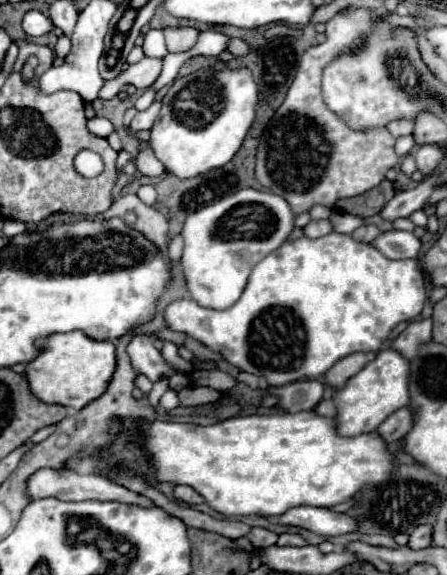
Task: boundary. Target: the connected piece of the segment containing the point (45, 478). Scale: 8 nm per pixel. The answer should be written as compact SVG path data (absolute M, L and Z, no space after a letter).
M39 469L35 471L29 479L27 479L27 487L25 493L29 499L43 499L43 497L55 497L61 501L87 501L87 499L95 499L95 501L123 501L123 503L137 503L137 505L145 505L151 507L153 503L143 497L137 495L121 485L115 485L111 481L107 481L101 475L81 475L73 469Z

